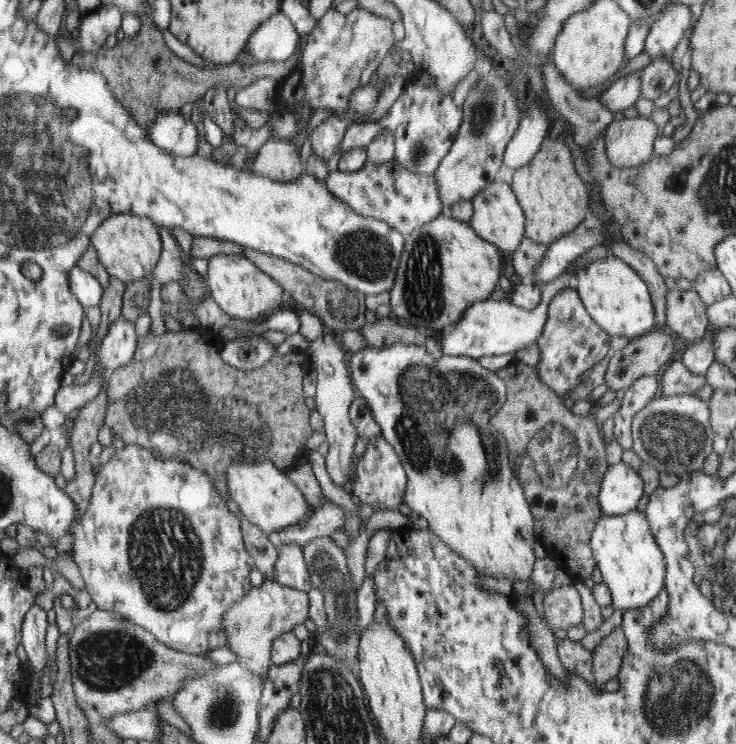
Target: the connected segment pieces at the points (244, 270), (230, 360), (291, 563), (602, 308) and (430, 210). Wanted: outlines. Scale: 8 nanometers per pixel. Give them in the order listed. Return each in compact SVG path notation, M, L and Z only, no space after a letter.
M224 253L212 256L208 261L206 280L216 304L226 314L237 319L258 322L264 312L274 310L276 306L280 306L282 300L280 284L244 256Z
M263 335L225 343L220 354L229 366L250 371L265 366L273 358L275 351L276 347Z
M283 543L278 550L272 579L296 590L312 591L310 570L304 558L302 546L296 543Z
M610 255L606 259L592 261L585 268L577 270L577 280L576 290L587 313L609 335L624 336L632 340L654 329L655 312L649 288L621 258Z
M396 158L380 165L367 161L364 168L354 172L332 171L324 181L331 194L356 213L390 223L405 236L445 214L436 175L408 171Z

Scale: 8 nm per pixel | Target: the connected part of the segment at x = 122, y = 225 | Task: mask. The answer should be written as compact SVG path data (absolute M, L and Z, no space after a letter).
M132 213L108 218L92 234L91 241L98 260L104 265L109 276L122 279L124 284L150 276L156 262L160 260L160 248L163 248L163 239L158 234L155 222L152 222L151 218Z

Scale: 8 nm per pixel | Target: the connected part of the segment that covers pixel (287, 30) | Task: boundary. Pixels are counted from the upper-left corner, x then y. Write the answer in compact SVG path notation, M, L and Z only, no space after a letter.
M282 12L262 21L258 29L250 36L247 46L250 47L251 60L284 61L288 60L296 46L300 34L294 23Z

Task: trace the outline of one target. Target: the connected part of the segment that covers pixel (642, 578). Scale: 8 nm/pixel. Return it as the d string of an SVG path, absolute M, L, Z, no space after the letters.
M635 509L620 516L604 516L604 522L596 526L596 534L592 534L589 545L602 574L603 583L611 592L614 610L642 608L665 588L664 554L650 532L645 513Z

